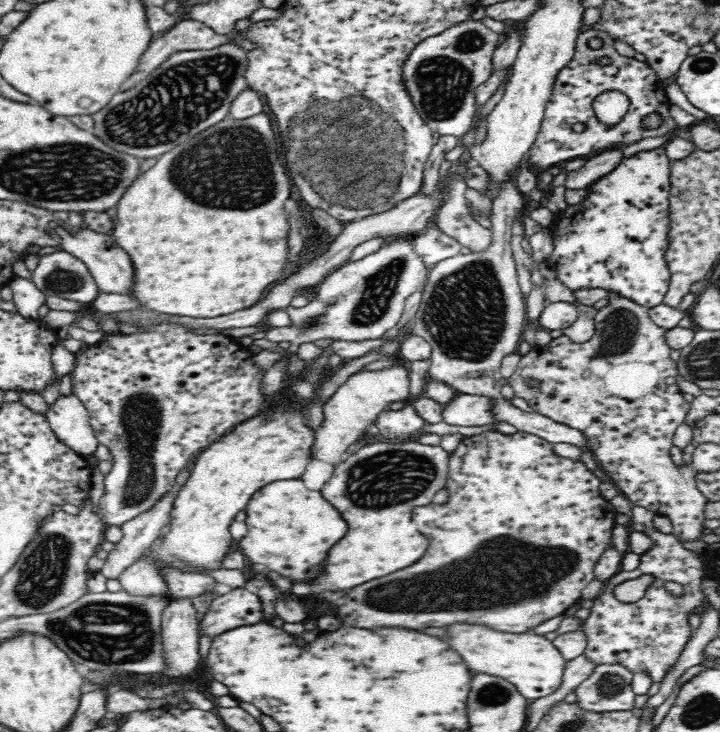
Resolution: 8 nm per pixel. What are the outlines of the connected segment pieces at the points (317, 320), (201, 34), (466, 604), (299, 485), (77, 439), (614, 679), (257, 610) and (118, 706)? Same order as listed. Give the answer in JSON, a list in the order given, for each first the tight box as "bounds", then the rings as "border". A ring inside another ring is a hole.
[{"bounds":[262,236,430,396],"border":[[[414,236],[387,238],[386,244],[382,244],[374,252],[328,274],[314,289],[306,306],[299,309],[286,308],[290,325],[271,326],[267,331],[266,338],[287,345],[287,350],[283,358],[264,374],[262,388],[266,396],[282,387],[290,358],[297,354],[301,344],[326,339],[344,342],[376,340],[382,338],[390,328],[400,324],[406,307],[405,301],[414,292],[423,290],[430,269],[414,246]]]},{"bounds":[120,19,235,92],"border":[[[187,19],[177,22],[169,31],[156,35],[149,42],[148,48],[140,57],[140,64],[132,78],[120,86],[120,92],[134,88],[142,78],[146,78],[155,68],[158,68],[171,54],[179,50],[210,50],[231,39],[235,32],[221,35],[208,25]]]},{"bounds":[338,431,618,633],"border":[[[499,431],[482,432],[480,435],[464,437],[464,440],[462,440],[460,446],[458,446],[458,448],[450,454],[449,475],[447,478],[447,485],[445,486],[449,492],[448,500],[442,504],[416,506],[416,508],[412,510],[412,520],[416,522],[418,532],[420,532],[420,534],[424,534],[424,536],[428,538],[428,550],[426,550],[426,554],[424,554],[424,556],[422,556],[422,558],[420,558],[420,560],[418,560],[414,566],[408,566],[408,568],[404,568],[404,570],[396,570],[396,572],[392,572],[392,574],[386,574],[386,576],[382,576],[382,578],[370,580],[370,582],[362,584],[362,586],[356,586],[356,588],[348,590],[348,592],[344,594],[344,602],[342,602],[342,604],[340,604],[340,608],[338,608],[338,618],[340,618],[340,620],[344,620],[344,622],[346,622],[346,624],[350,624],[350,626],[358,626],[358,628],[368,629],[374,628],[374,626],[406,626],[406,628],[426,628],[426,626],[448,626],[448,624],[460,624],[460,622],[466,622],[466,624],[482,624],[482,626],[490,627],[494,630],[503,630],[511,633],[526,633],[533,626],[538,626],[538,624],[542,624],[542,622],[546,622],[546,620],[550,620],[550,618],[557,618],[560,615],[564,615],[565,611],[567,611],[580,598],[583,589],[586,588],[590,582],[592,582],[594,566],[596,566],[596,563],[598,560],[600,560],[600,556],[602,556],[602,554],[604,554],[608,548],[612,548],[612,530],[614,530],[614,527],[617,525],[616,515],[618,512],[610,501],[604,499],[600,495],[598,486],[600,486],[600,483],[603,480],[600,474],[593,473],[591,470],[588,470],[587,466],[583,462],[574,462],[573,460],[556,456],[552,449],[553,446],[547,441],[542,440],[542,438],[538,438],[538,436],[522,431],[518,431],[513,435],[504,435]]]},{"bounds":[238,479,344,580],"border":[[[302,479],[283,480],[271,482],[259,488],[252,494],[246,506],[245,523],[248,528],[247,534],[238,543],[238,549],[251,560],[254,565],[267,573],[282,574],[292,580],[302,578],[302,574],[308,574],[308,570],[316,570],[322,564],[322,558],[326,550],[344,536],[344,520],[338,516],[338,512],[320,496],[316,490],[308,490]]]},{"bounds":[46,394,99,459],"border":[[[73,394],[69,397],[59,397],[58,400],[56,400],[56,404],[54,404],[52,408],[48,408],[46,417],[56,439],[58,439],[62,445],[73,450],[78,456],[83,456],[83,458],[88,459],[98,449],[99,441],[91,427],[88,411]]]},{"bounds":[574,664,634,712],"border":[[[599,664],[595,672],[574,691],[585,710],[614,712],[634,710],[633,670],[622,664]]]},{"bounds":[199,586,264,640],"border":[[[248,586],[234,587],[230,592],[217,596],[210,604],[208,611],[199,621],[199,638],[206,636],[208,640],[224,634],[226,630],[234,630],[239,626],[248,626],[264,620],[256,591]]]},{"bounds":[108,689,167,714],"border":[[[112,689],[108,698],[108,711],[118,714],[131,714],[139,711],[161,709],[167,706],[167,701],[162,698],[141,698],[132,690]]]}]

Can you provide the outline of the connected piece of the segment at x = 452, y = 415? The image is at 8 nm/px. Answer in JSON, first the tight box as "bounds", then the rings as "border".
{"bounds":[442,394,493,426],"border":[[[458,394],[445,405],[442,418],[454,426],[482,426],[493,419],[491,404],[485,396]]]}

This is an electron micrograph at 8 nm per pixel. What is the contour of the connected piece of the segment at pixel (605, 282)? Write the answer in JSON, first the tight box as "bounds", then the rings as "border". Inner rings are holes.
{"bounds":[544,146,672,309],"border":[[[664,146],[659,148],[654,148],[651,150],[640,150],[635,154],[624,157],[624,160],[606,174],[602,178],[592,182],[590,186],[586,186],[586,198],[581,202],[578,202],[578,205],[575,206],[566,206],[564,210],[554,214],[555,219],[552,222],[551,226],[548,228],[550,232],[550,237],[552,238],[552,245],[554,248],[552,252],[544,258],[545,262],[550,268],[556,272],[556,278],[564,285],[566,288],[569,288],[571,292],[578,292],[578,290],[592,290],[592,288],[602,288],[606,292],[611,292],[618,294],[632,302],[644,306],[644,309],[652,309],[660,304],[663,304],[663,299],[668,292],[670,286],[670,267],[668,267],[668,259],[666,259],[666,250],[668,250],[669,245],[671,244],[671,233],[672,233],[672,217],[671,216],[671,175],[672,175],[672,166],[671,166],[670,157],[666,154],[666,149]]]}

